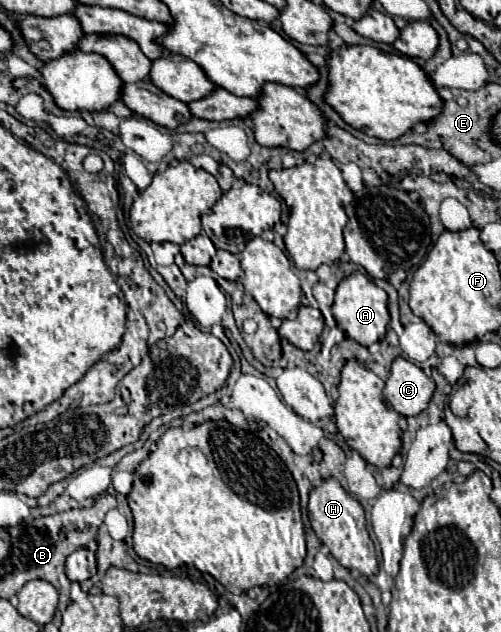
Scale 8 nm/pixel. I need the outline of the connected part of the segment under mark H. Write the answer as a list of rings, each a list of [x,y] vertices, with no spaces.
[[[328,478],[322,482],[322,486],[314,488],[310,492],[310,504],[308,504],[308,518],[312,530],[320,538],[320,542],[330,550],[330,554],[348,570],[358,570],[364,576],[372,576],[378,572],[378,558],[376,548],[370,540],[370,534],[366,530],[366,518],[364,508],[360,502],[350,496],[336,478]]]

